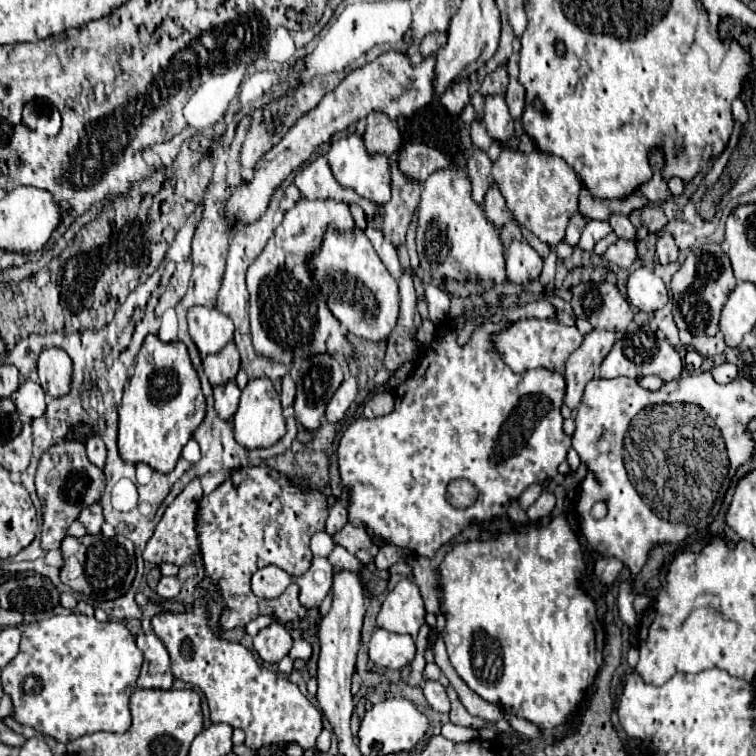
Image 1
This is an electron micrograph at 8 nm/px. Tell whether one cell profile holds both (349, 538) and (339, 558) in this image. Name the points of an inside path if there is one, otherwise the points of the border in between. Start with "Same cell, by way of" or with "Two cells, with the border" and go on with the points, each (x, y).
Two cells, with the border (336, 544), (343, 546), (350, 554), (354, 554), (365, 566)

